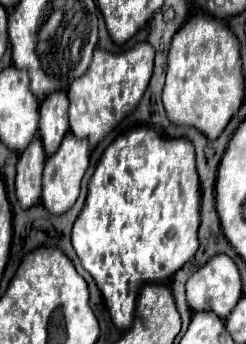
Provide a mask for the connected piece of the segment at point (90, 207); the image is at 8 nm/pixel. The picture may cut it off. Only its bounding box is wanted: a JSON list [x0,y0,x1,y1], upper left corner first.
[73,126,199,328]

